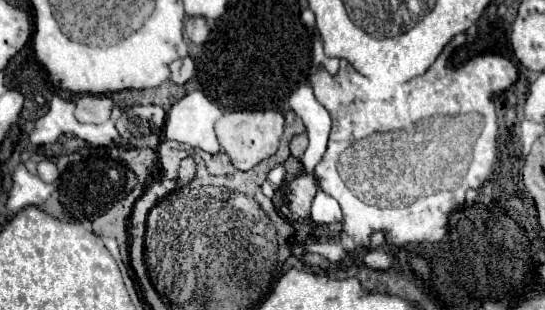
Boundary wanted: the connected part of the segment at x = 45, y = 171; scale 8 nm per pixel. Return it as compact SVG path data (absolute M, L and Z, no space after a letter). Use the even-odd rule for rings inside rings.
M49 158L47 160L41 160L37 164L37 172L39 172L39 178L43 178L45 182L55 182L59 178L59 168Z

